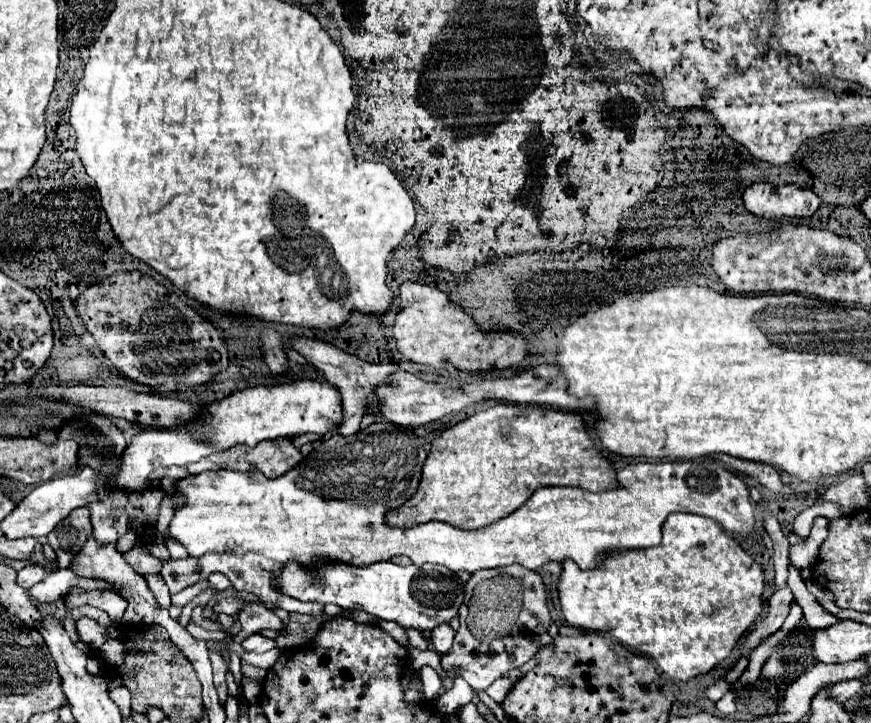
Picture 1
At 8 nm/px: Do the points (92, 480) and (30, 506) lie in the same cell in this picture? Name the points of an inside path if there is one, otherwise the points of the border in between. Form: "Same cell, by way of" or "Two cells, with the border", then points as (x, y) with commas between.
Same cell, by way of (46, 499)

